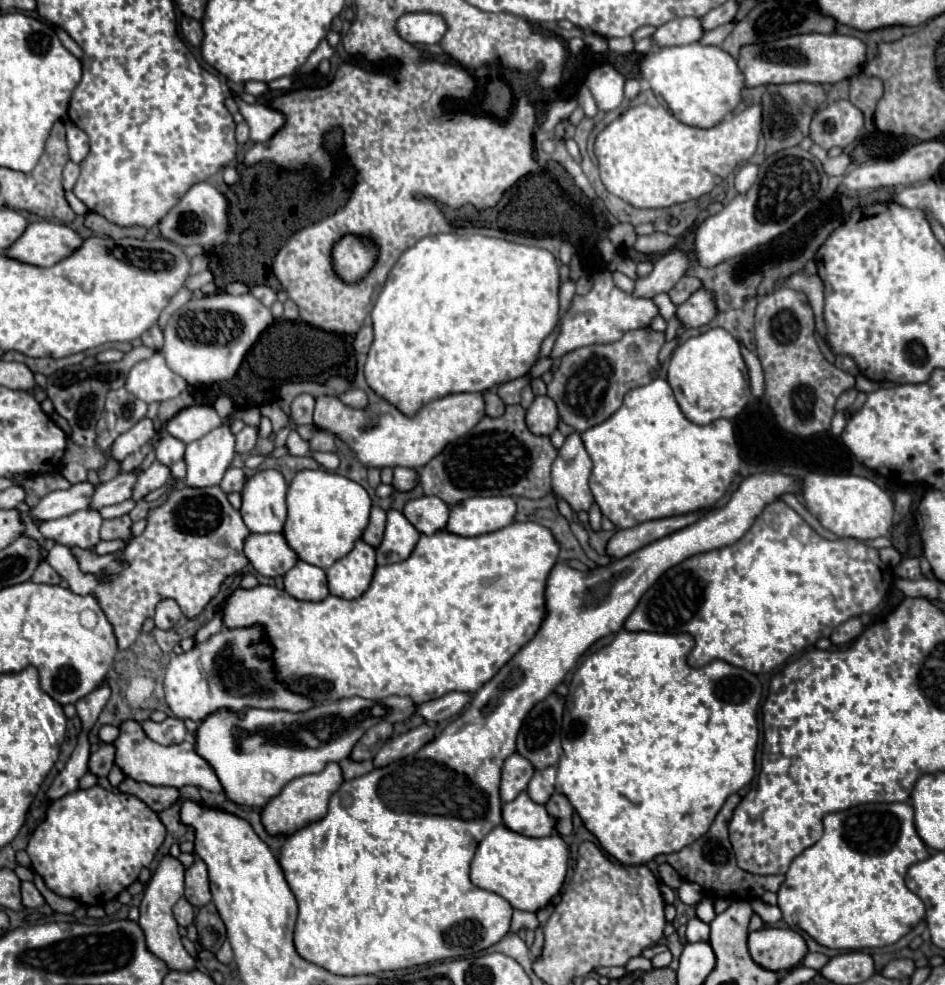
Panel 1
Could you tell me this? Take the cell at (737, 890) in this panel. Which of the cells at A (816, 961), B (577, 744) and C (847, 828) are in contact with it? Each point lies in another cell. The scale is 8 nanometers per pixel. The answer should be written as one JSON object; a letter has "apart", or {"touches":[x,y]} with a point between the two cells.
{"A":"apart","B":{"touches":[700,836]},"C":{"touches":[781,883]}}

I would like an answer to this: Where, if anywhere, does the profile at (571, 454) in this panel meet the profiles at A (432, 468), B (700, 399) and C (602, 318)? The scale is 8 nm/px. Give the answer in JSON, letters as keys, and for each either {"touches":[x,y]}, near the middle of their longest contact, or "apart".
{"A":{"touches":[550,471]},"B":"apart","C":"apart"}

